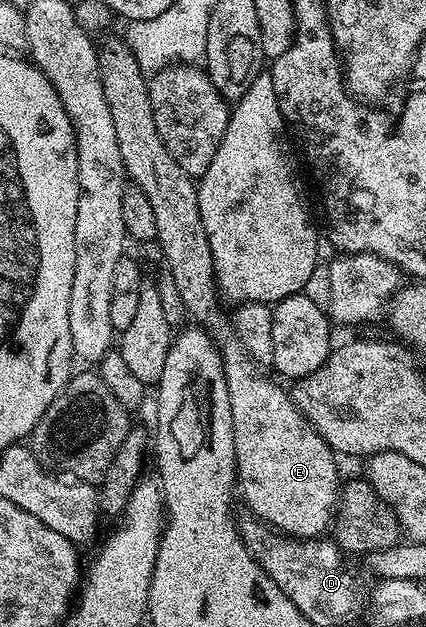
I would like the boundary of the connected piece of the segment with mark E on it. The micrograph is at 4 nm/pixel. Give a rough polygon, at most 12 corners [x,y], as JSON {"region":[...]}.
{"region":[[125,39],[98,69],[129,183],[228,384],[249,515],[331,527],[336,453],[218,309],[198,185],[168,154]]}

